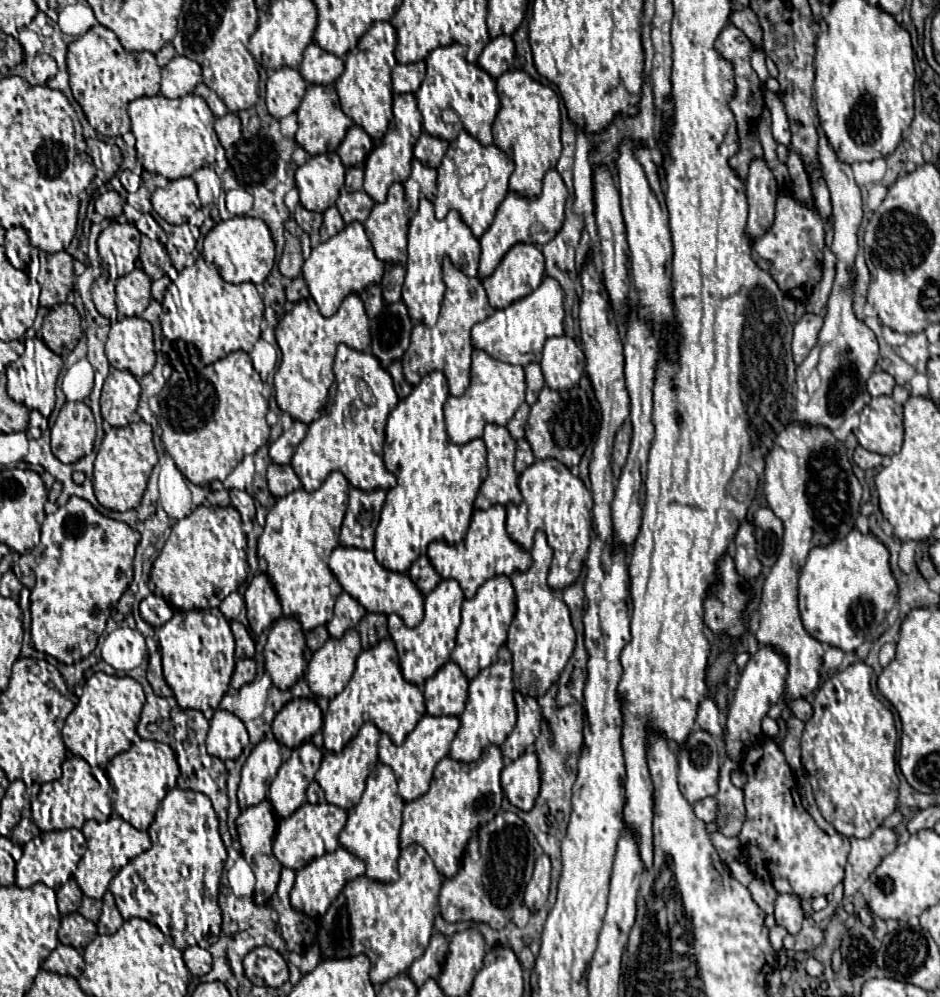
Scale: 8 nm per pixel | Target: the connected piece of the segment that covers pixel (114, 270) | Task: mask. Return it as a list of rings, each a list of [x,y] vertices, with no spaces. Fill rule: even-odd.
[[[111,221],[111,225],[99,235],[97,247],[101,265],[107,269],[113,281],[135,269],[135,261],[139,257],[139,239],[141,233],[133,223],[119,221]]]

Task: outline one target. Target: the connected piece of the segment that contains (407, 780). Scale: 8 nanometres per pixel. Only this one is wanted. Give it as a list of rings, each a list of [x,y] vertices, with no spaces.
[[[425,715],[417,727],[407,735],[407,739],[403,741],[403,745],[393,745],[387,733],[381,733],[379,739],[379,761],[389,765],[395,771],[395,777],[399,781],[399,795],[403,797],[403,801],[413,801],[417,797],[421,797],[423,793],[427,793],[431,777],[433,777],[433,769],[435,765],[449,755],[449,747],[451,741],[455,737],[459,729],[459,719],[453,715]]]

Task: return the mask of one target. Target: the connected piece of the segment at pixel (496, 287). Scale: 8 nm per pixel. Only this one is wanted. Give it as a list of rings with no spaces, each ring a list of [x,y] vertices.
[[[517,243],[505,253],[499,267],[489,277],[483,277],[483,287],[491,307],[503,309],[503,305],[511,305],[515,297],[525,297],[531,293],[543,275],[543,253],[531,243]]]

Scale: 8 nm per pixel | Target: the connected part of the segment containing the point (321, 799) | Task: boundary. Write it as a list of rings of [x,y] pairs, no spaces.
[[[313,781],[307,789],[307,801],[309,803],[325,803],[325,795],[323,795],[323,789],[319,787],[317,781]]]

